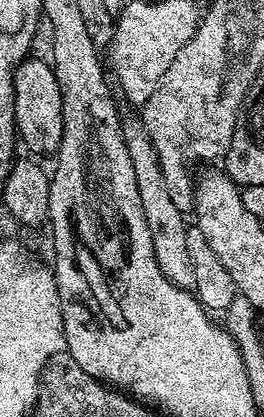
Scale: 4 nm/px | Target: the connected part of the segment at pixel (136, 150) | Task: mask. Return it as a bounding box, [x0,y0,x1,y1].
[120,115,194,290]

